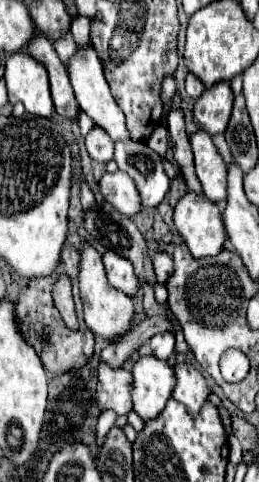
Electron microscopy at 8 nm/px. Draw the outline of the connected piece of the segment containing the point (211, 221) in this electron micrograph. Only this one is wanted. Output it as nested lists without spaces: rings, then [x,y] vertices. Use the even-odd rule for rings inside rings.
[[[188,191],[174,209],[174,223],[194,259],[214,257],[224,249],[226,229],[216,203]]]

